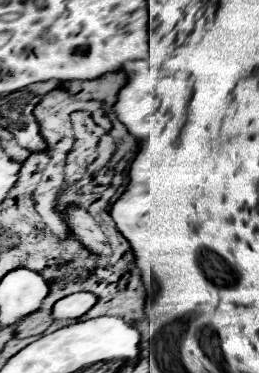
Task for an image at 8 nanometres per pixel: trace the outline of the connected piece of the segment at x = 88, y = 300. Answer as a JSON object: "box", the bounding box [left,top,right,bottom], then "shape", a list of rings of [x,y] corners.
{"box":[52,292,98,322],"shape":[[[74,292],[68,294],[64,298],[60,298],[54,306],[52,306],[52,316],[60,318],[60,320],[68,320],[74,322],[80,316],[84,316],[96,302],[98,298],[92,292]]]}

